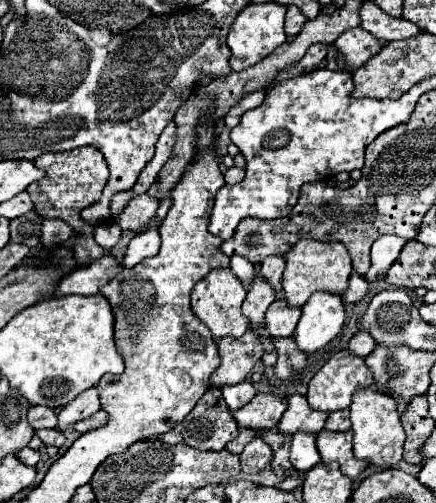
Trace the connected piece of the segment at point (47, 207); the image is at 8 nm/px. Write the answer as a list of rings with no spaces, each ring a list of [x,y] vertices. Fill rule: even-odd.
[[[84,145],[84,147],[72,149],[72,151],[62,151],[62,153],[48,151],[48,153],[36,157],[34,165],[46,173],[40,181],[28,185],[28,189],[26,189],[28,195],[32,197],[36,213],[40,217],[48,217],[48,219],[50,217],[60,217],[70,227],[74,227],[74,231],[80,235],[80,239],[74,245],[74,259],[76,259],[80,269],[88,267],[90,263],[94,263],[96,259],[100,259],[104,255],[104,249],[94,241],[94,237],[92,237],[94,227],[82,221],[80,211],[84,207],[88,207],[90,203],[94,203],[96,199],[100,199],[102,187],[108,181],[106,159],[92,145]]]

